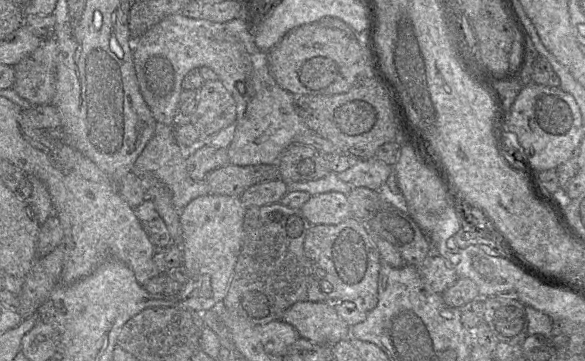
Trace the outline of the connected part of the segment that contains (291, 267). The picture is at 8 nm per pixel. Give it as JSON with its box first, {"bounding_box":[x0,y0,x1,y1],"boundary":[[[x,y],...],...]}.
{"bounding_box":[222,202,329,325],"boundary":[[[280,202],[266,204],[263,206],[246,207],[243,221],[243,241],[242,247],[234,267],[232,279],[225,298],[222,301],[222,306],[232,313],[246,319],[253,325],[263,325],[272,321],[282,320],[284,312],[296,302],[311,301],[311,302],[326,302],[329,301],[327,295],[321,290],[317,277],[311,267],[311,264],[304,253],[304,240],[311,224],[306,219],[300,208],[290,208]]]}

